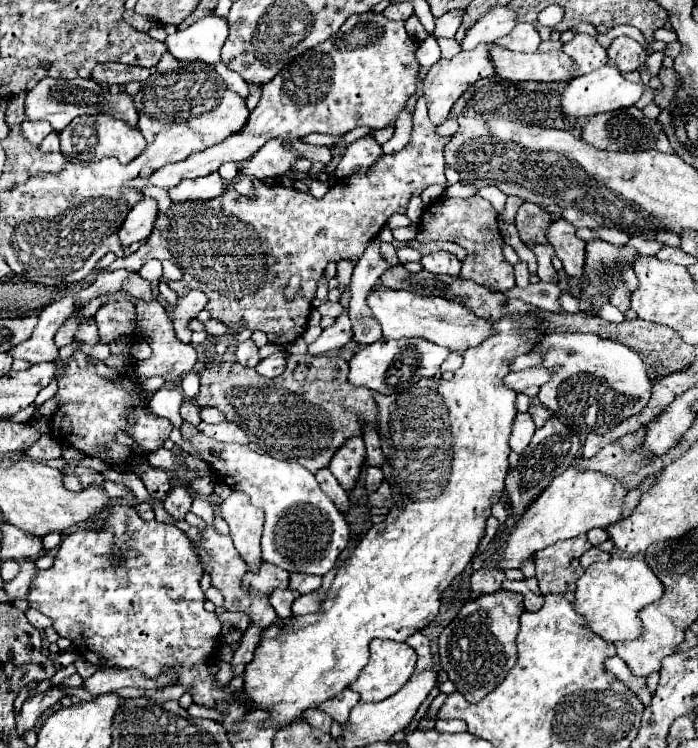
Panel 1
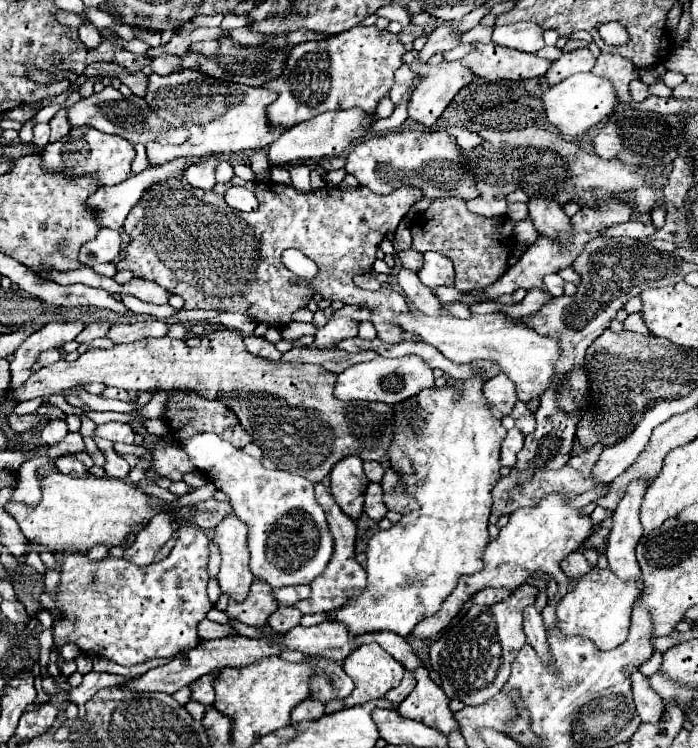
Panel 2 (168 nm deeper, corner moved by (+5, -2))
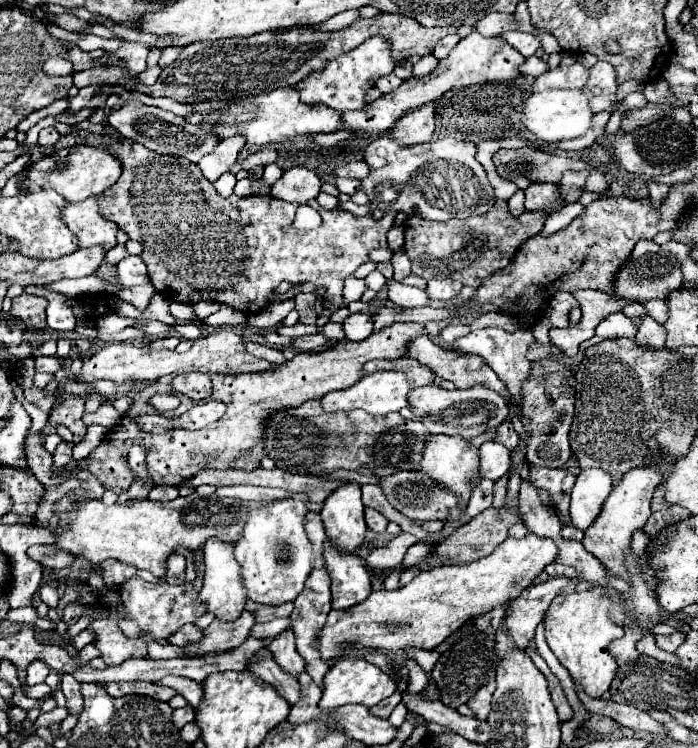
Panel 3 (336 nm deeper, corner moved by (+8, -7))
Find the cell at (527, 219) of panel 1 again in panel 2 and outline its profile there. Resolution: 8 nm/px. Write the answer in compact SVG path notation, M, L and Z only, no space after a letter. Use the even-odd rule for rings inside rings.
M511 203L509 205L509 211L507 211L507 217L511 221L521 221L527 217L527 205L525 203Z

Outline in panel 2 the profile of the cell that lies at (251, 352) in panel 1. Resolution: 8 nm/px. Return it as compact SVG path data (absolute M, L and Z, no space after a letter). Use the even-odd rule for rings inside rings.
M249 335L249 337L245 337L243 341L245 341L247 351L253 353L255 357L261 357L261 359L267 359L267 361L279 361L279 359L281 359L281 353L275 349L275 345L267 343L263 337Z

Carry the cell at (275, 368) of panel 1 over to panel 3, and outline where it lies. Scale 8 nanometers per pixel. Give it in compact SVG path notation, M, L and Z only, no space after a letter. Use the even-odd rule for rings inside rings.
M398 358L398 360L372 360L366 364L366 372L378 372L378 370L402 370L410 382L412 388L420 388L434 382L434 372L412 358Z

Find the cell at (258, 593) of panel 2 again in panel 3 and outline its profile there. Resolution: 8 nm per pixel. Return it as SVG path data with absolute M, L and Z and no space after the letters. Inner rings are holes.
M246 610L234 622L220 622L216 618L216 620L212 620L212 624L208 628L204 628L202 640L186 644L182 648L182 652L186 658L194 658L194 656L210 654L210 652L232 650L250 636L252 626L254 626L254 614L246 612Z

